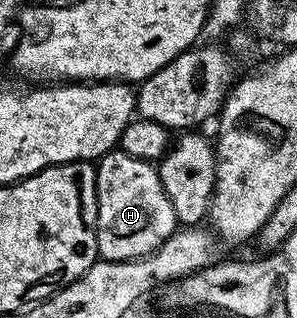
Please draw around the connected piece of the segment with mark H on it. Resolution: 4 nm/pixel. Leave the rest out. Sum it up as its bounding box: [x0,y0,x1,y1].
[96,149,179,262]

